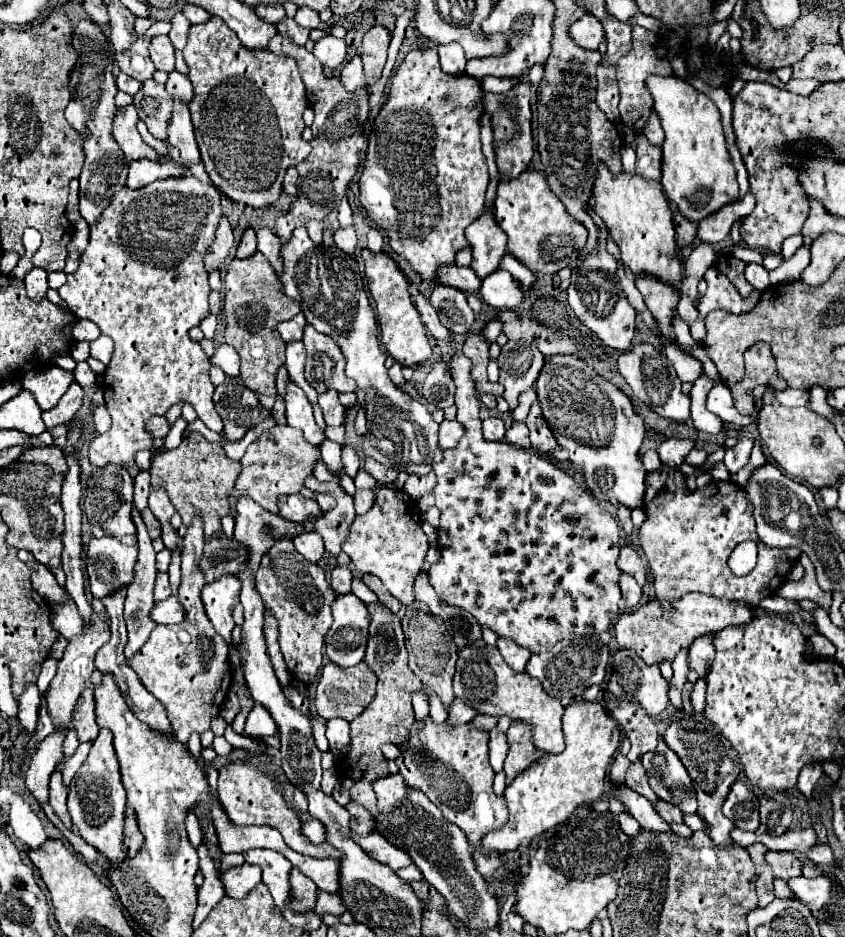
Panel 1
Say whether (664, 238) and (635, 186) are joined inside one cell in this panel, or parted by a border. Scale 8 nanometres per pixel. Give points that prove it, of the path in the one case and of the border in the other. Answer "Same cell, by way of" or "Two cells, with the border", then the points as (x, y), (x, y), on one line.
Same cell, by way of (642, 213)

